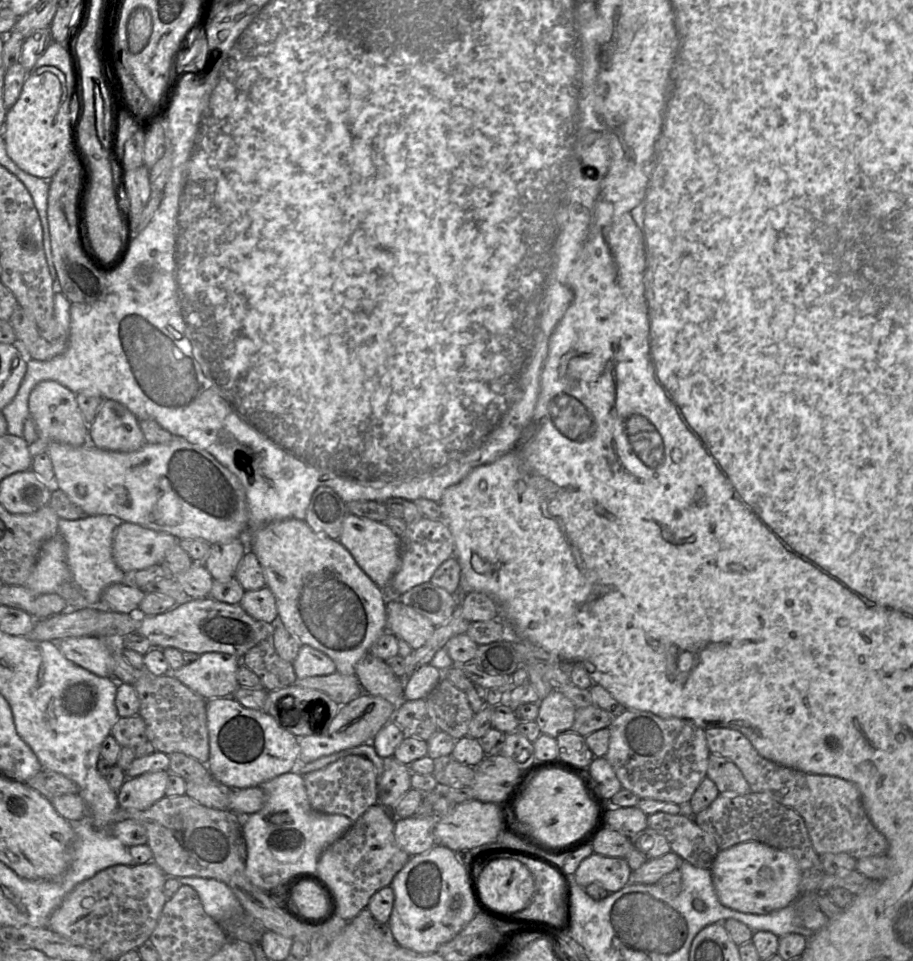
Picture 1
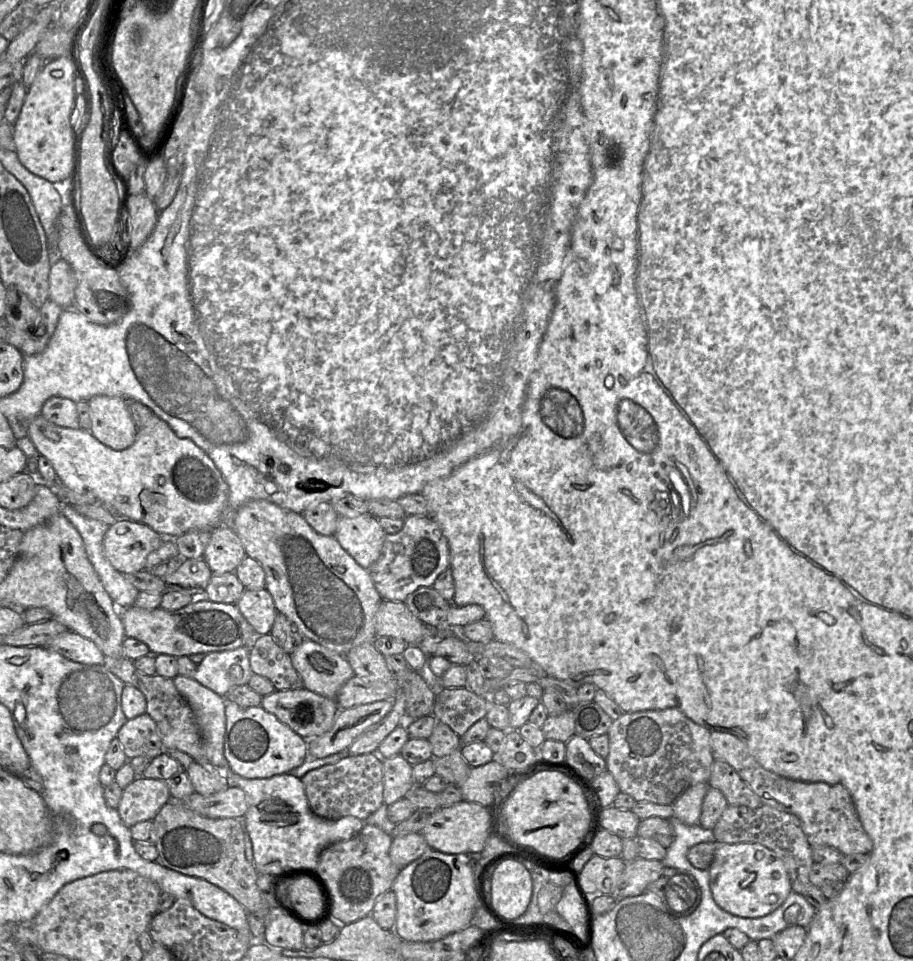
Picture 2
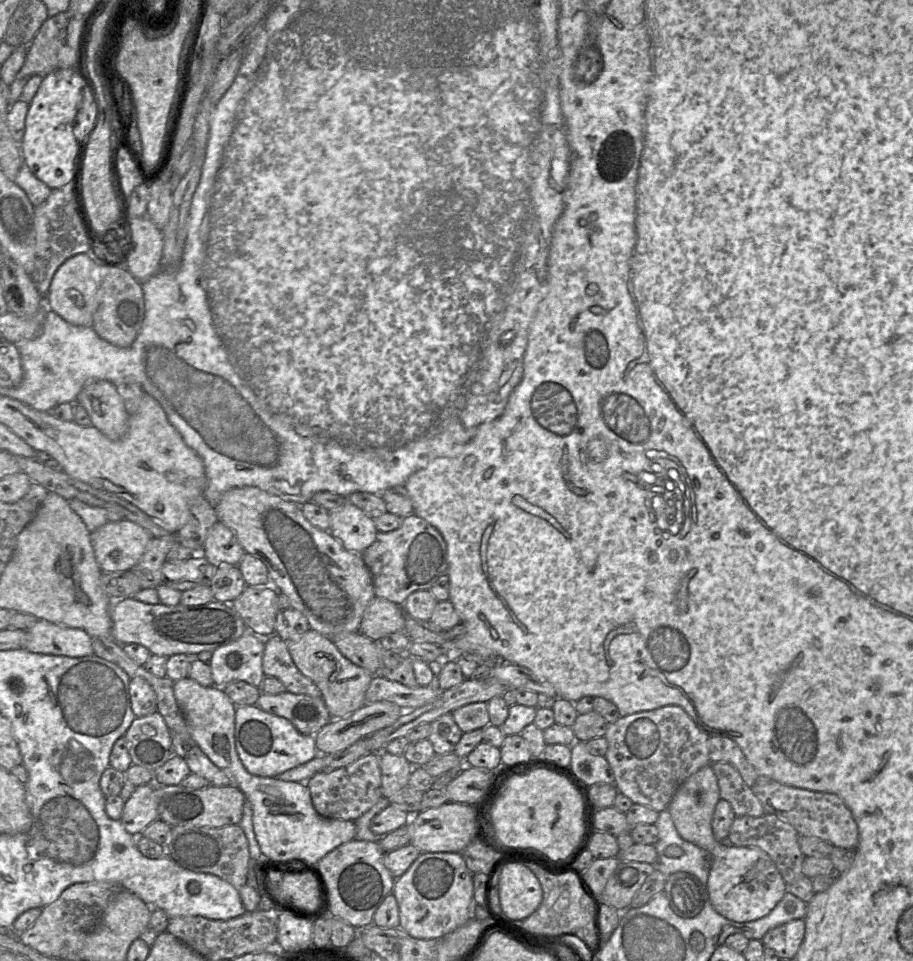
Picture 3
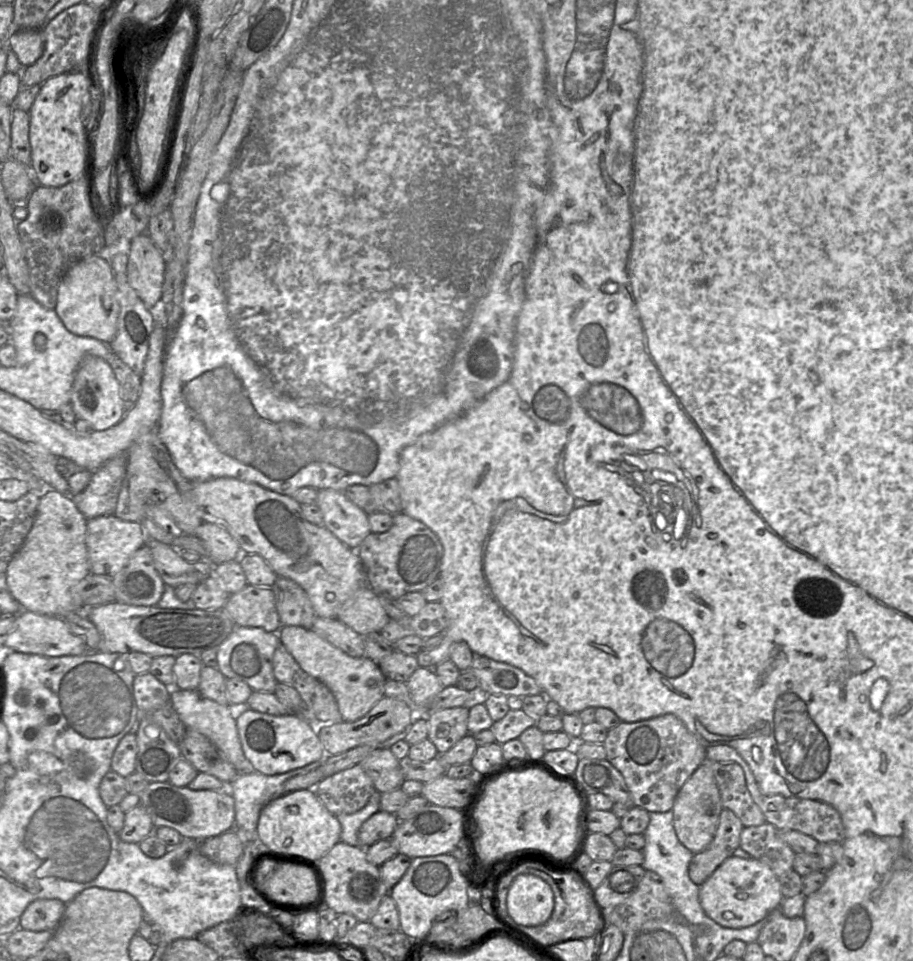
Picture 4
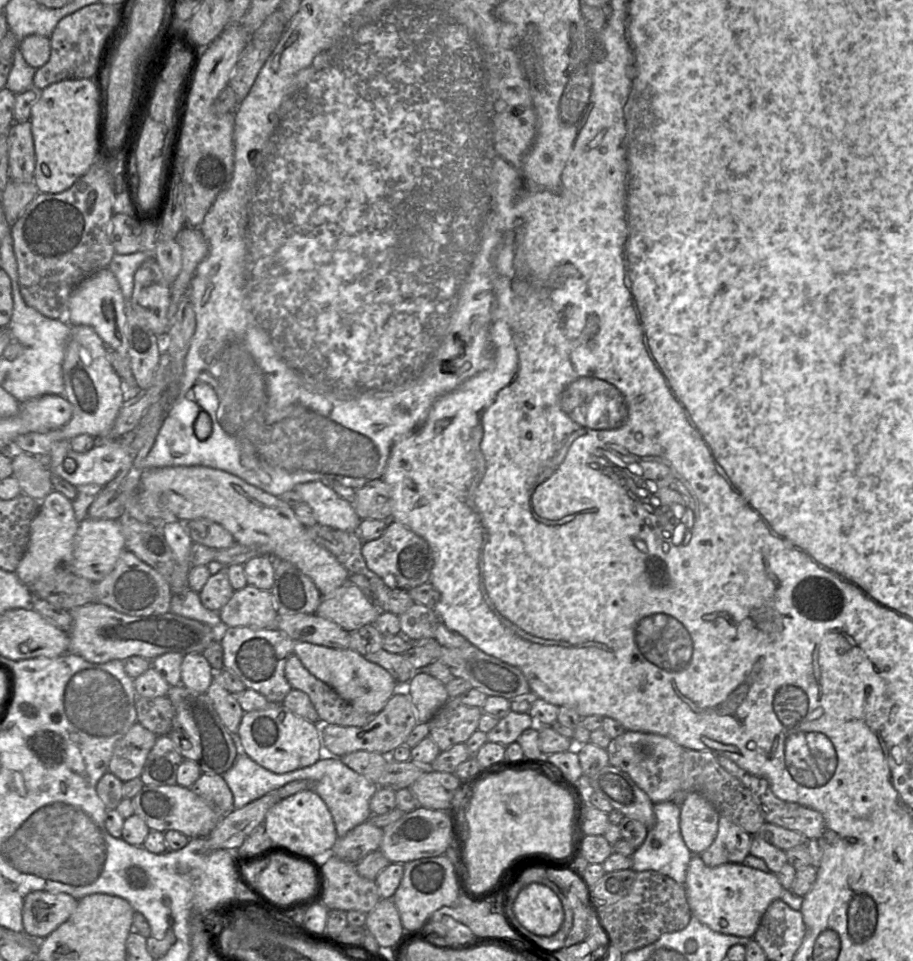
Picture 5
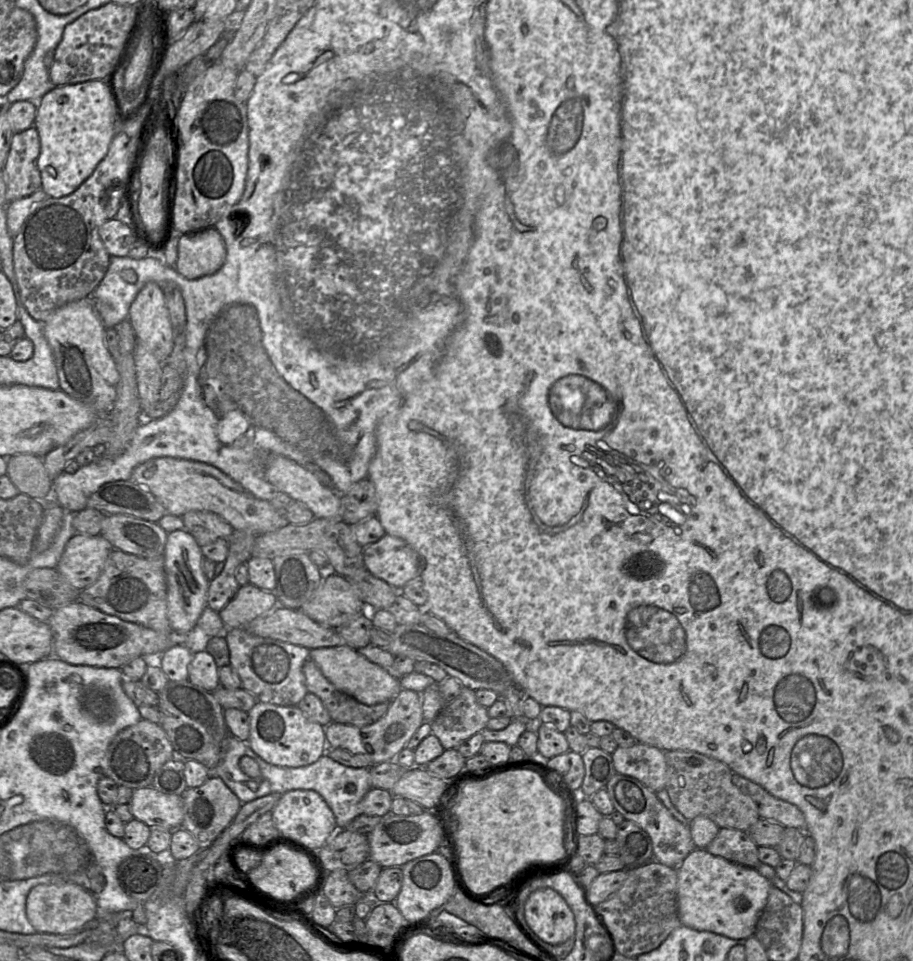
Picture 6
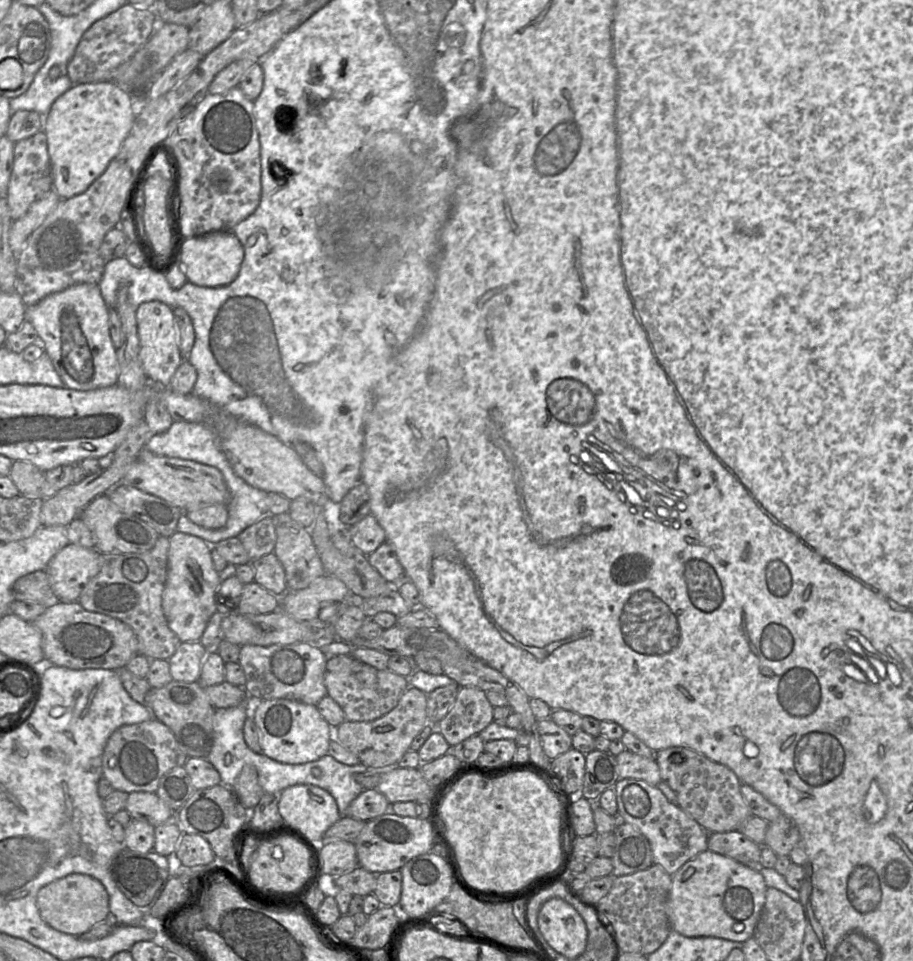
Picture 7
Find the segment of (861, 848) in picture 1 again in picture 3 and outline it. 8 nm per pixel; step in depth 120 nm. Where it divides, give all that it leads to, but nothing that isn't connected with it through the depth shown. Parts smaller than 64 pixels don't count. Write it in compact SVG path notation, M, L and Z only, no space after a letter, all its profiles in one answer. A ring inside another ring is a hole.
M710 736L708 750L711 763L727 762L738 770L745 784L761 802L765 814L774 814L786 821L800 836L817 837L838 848L856 849L859 842L858 826L851 811L839 796L784 785L761 775L750 764L740 747L728 737Z

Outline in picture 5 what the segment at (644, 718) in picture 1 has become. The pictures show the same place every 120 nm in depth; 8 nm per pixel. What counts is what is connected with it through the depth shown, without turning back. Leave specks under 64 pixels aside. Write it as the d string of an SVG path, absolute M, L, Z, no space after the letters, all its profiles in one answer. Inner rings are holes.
M626 731L611 740L607 747L609 765L627 773L635 784L643 790L653 804L672 801L682 782L682 746L668 737L653 734Z

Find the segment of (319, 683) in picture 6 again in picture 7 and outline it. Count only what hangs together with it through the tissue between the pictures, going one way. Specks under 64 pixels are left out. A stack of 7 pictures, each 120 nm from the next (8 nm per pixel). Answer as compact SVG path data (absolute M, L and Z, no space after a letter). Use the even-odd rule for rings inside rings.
M351 655L328 656L324 673L327 695L342 708L345 720L353 722L373 721L396 707L403 693L408 689L409 678L389 670L377 670L374 684L363 685L351 670Z

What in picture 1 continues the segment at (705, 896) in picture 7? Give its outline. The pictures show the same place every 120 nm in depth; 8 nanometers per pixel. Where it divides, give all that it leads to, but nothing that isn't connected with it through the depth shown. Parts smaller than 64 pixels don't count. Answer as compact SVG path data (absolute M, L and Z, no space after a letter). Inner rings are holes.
M758 841L719 850L710 870L719 901L739 912L766 915L785 908L801 895L801 870L796 859L788 852Z

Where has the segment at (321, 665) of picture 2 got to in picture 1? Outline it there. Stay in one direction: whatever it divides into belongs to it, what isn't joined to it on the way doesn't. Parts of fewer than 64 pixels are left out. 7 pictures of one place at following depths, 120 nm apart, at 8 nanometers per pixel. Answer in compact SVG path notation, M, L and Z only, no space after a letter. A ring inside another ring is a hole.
M301 645L292 665L299 679L311 676L325 676L336 672L333 660L325 653L309 645Z

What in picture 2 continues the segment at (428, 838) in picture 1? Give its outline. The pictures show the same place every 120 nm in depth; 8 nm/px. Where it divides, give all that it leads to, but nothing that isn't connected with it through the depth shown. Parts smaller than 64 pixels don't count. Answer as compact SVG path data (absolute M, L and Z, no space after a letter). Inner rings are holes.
M420 832L394 835L389 855L393 863L402 869L428 851L424 836Z

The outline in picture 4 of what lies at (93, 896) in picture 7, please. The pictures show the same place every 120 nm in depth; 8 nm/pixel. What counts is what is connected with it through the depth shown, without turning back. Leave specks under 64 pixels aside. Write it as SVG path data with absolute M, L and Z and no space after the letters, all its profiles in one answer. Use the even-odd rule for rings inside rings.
M37 899L20 917L19 929L29 931L54 930L61 921L66 903L58 899Z

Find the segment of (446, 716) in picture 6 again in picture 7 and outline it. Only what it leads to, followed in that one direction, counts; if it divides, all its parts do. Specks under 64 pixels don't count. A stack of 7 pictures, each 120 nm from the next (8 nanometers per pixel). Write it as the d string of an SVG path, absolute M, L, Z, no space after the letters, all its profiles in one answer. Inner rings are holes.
M460 687L453 706L436 729L451 747L455 746L469 737L479 735L491 724L494 720L493 708L485 691Z

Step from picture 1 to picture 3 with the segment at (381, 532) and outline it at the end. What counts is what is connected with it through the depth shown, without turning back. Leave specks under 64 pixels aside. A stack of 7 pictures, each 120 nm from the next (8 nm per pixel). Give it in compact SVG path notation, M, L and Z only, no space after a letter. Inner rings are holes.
M350 501L329 511L329 532L349 551L362 554L376 539L374 519Z

